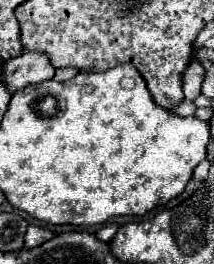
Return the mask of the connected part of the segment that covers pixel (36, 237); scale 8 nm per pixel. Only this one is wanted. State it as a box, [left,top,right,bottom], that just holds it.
[23,226,55,248]

